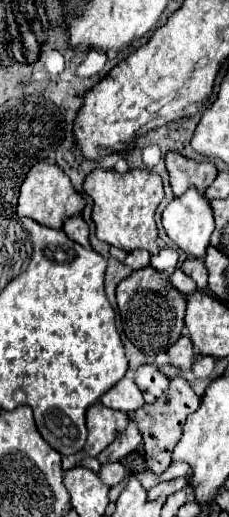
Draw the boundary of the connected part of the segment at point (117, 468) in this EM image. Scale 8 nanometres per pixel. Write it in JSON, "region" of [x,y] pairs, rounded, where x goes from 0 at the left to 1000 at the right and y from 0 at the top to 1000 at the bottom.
{"region":[[[489,894],[489,897],[454,897],[437,905],[428,921],[445,925],[445,932],[463,940],[498,940],[498,936],[515,936],[550,921],[550,909],[541,909],[541,901],[524,894]]]}

